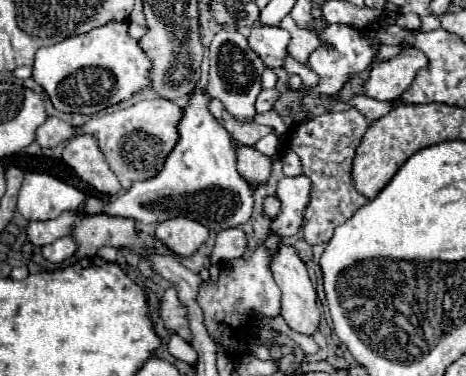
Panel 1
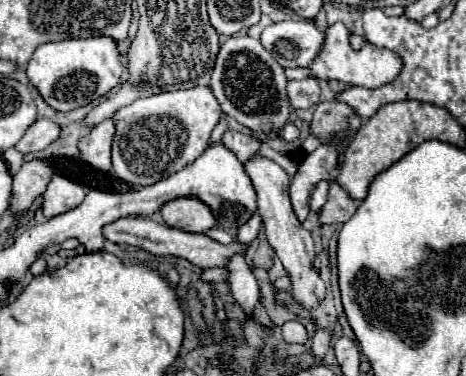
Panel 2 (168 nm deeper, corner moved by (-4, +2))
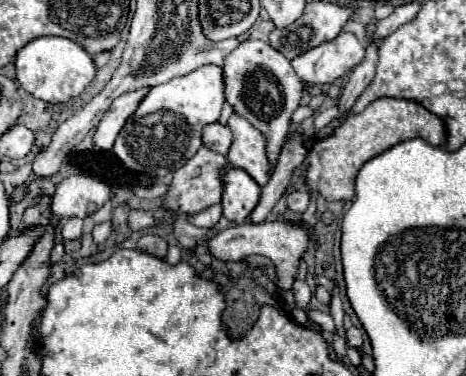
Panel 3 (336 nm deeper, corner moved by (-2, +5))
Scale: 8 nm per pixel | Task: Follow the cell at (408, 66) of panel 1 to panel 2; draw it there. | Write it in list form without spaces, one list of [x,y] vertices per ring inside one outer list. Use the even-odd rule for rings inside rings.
[[[337,22],[333,26],[327,28],[327,40],[323,50],[319,52],[319,56],[307,66],[307,68],[287,68],[285,74],[289,80],[303,80],[303,78],[317,78],[317,80],[337,80],[349,86],[363,86],[363,88],[379,88],[391,80],[395,80],[395,76],[401,70],[401,58],[397,54],[393,54],[391,50],[381,50],[375,48],[373,44],[363,44],[361,50],[351,48],[349,44],[349,30]]]

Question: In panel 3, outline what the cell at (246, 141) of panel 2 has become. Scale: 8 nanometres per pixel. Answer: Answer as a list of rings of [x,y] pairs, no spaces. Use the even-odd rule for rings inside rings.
[[[211,123],[203,129],[203,145],[213,149],[215,153],[227,155],[231,143],[233,143],[233,133],[229,127],[225,127],[221,123]]]

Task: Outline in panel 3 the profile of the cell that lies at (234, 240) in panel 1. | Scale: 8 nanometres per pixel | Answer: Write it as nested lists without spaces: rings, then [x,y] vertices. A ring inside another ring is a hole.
[[[297,135],[293,139],[289,137],[285,141],[285,145],[281,149],[281,155],[279,155],[279,161],[275,165],[273,177],[267,183],[267,187],[261,189],[261,199],[259,199],[257,207],[251,211],[251,215],[249,215],[251,223],[263,223],[265,221],[265,217],[269,215],[269,211],[273,209],[273,205],[279,201],[279,197],[283,195],[283,191],[287,189],[293,169],[303,163],[305,155],[307,155],[307,149],[303,145],[301,135]]]

